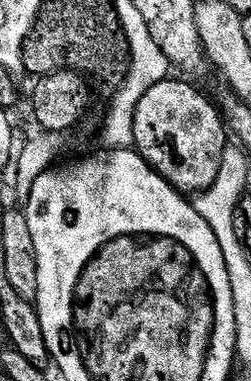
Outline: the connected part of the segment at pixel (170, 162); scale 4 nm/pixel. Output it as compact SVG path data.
M167 78L144 90L134 111L133 147L173 188L183 194L197 194L212 186L216 170L220 170L228 129L215 101L213 104L204 93L185 84L190 82L182 80Z

